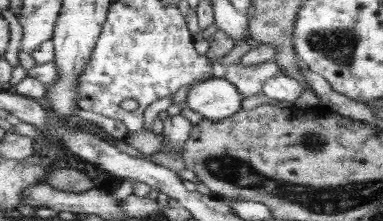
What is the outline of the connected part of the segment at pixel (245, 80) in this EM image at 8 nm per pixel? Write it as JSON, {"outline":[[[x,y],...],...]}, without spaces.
{"outline":[[[276,59],[251,67],[243,66],[240,60],[234,61],[230,67],[225,67],[226,75],[223,79],[234,84],[244,98],[263,93],[264,82],[284,73],[282,68],[276,64]]]}

